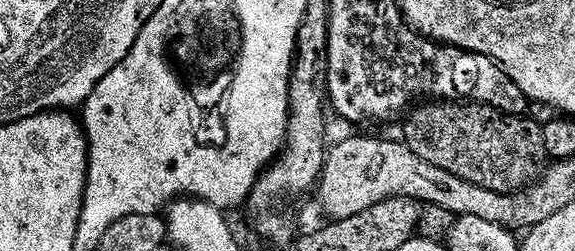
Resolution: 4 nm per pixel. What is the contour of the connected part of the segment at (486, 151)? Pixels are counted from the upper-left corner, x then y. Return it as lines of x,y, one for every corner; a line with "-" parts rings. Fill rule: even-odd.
430,99
425,103
415,104
409,110
401,136
404,138
404,144
413,153
420,155
424,163
432,163
432,167
444,167
444,171
452,171
452,175
460,175
460,179
476,183
476,187
484,187
488,191
521,193
527,185
533,185
542,176
548,165
542,125
539,122
529,121
528,118
526,115
504,114
491,106
463,103
458,99

